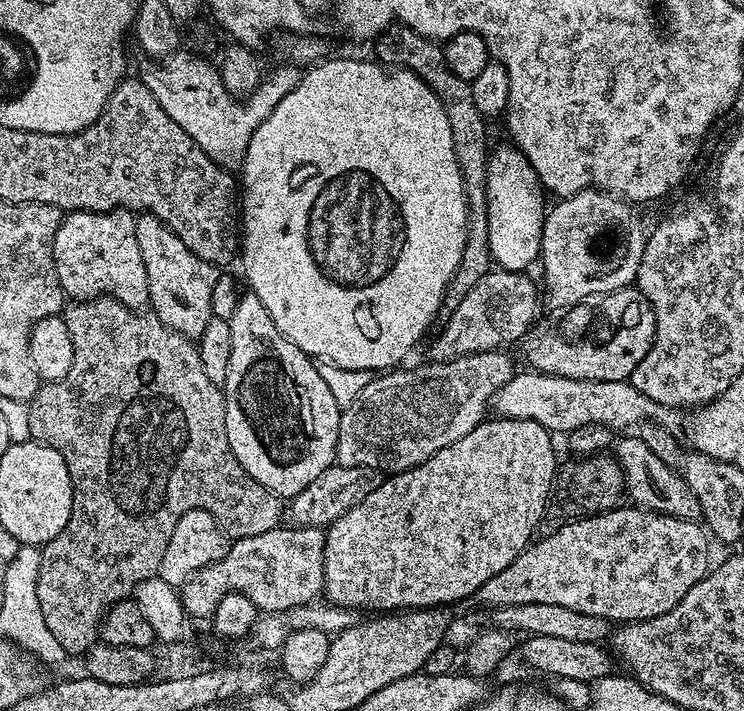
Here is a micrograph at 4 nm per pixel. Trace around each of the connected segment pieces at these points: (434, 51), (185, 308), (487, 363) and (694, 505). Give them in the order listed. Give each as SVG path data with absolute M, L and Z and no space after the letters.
M394 23L384 29L375 37L375 59L390 68L405 68L408 72L418 74L434 94L438 94L438 102L444 104L446 118L450 122L450 134L454 134L454 154L458 166L462 170L462 186L466 190L466 206L468 213L468 237L466 250L462 250L462 262L458 262L458 270L454 278L448 283L449 305L455 306L460 299L471 289L483 275L490 271L490 242L488 241L488 203L486 202L486 174L488 173L488 157L490 143L488 144L489 121L480 113L478 106L474 106L472 85L467 80L458 78L450 66L446 66L444 49L439 43L404 24Z
M140 214L136 216L136 237L138 251L142 253L142 262L146 266L146 282L148 283L148 304L156 317L170 330L178 330L178 334L189 340L199 341L202 330L206 330L206 322L213 316L210 306L210 293L214 290L214 282L218 275L217 265L206 262L174 234L156 216Z
M507 351L470 353L417 368L400 366L373 375L362 394L342 409L336 464L341 468L377 468L380 474L405 472L438 454L450 442L466 438L485 419L492 399L514 374Z
M624 434L621 436L624 437L621 440L619 437L615 441L614 455L624 471L627 499L635 507L649 508L651 512L661 512L683 520L699 521L701 514L698 498L690 490L687 479L677 469L666 466L666 462L662 462L662 458L657 458L650 451L650 446L646 446L646 442L640 440L639 435Z

